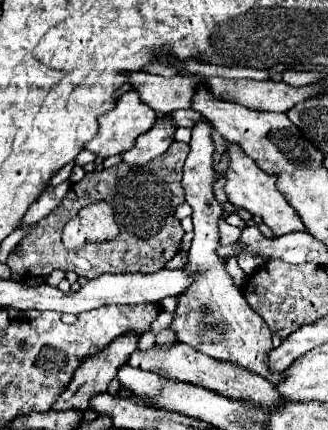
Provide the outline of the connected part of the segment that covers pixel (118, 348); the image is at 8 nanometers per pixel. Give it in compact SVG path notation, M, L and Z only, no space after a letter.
M124 333L120 337L116 337L110 345L106 345L102 351L98 351L96 355L92 357L86 357L80 367L74 371L74 377L70 381L70 385L66 387L66 391L62 391L62 395L58 397L58 401L54 403L54 411L64 411L64 409L80 409L80 411L86 411L88 409L88 397L92 397L92 393L98 393L98 391L106 391L108 383L116 377L116 369L128 361L130 353L136 351L138 347L138 341L140 341L140 335L138 333Z

